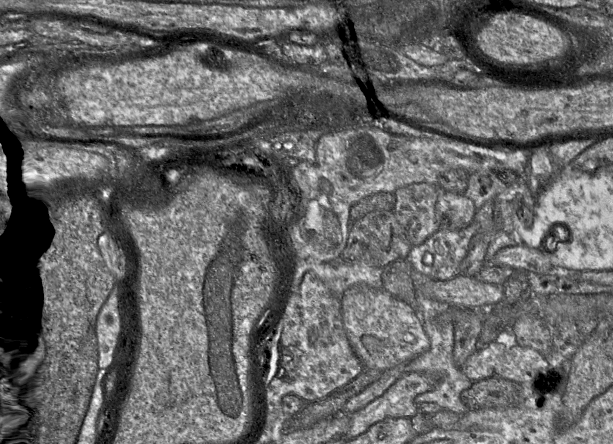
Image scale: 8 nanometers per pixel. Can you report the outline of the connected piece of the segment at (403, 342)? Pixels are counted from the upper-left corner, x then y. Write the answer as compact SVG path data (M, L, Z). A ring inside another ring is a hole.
M354 285L342 295L341 306L348 340L364 369L385 371L412 360L430 346L418 313L384 289Z

